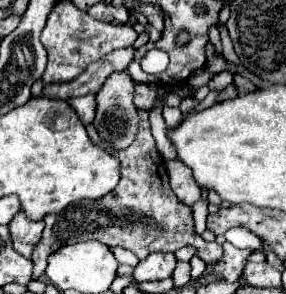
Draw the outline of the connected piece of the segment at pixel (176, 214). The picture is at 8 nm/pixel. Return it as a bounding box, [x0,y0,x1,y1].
[33,114,223,278]

